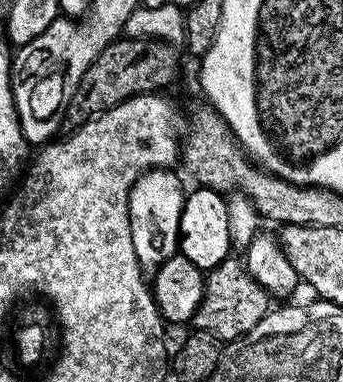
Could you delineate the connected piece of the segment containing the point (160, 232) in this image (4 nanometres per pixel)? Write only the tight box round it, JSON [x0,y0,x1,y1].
[130,169,184,270]

